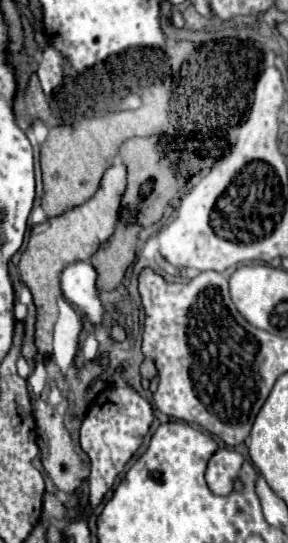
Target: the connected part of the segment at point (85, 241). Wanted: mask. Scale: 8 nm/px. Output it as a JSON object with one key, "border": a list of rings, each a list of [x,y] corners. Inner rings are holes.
{"border":[[[116,162],[112,168],[106,170],[98,192],[86,204],[76,206],[56,218],[50,218],[42,226],[32,228],[30,242],[20,258],[18,270],[20,270],[20,280],[32,292],[32,300],[36,306],[34,344],[38,348],[38,354],[44,358],[50,358],[52,354],[52,328],[58,316],[56,298],[62,296],[60,272],[68,264],[74,264],[78,260],[90,260],[90,256],[98,250],[98,246],[112,236],[114,226],[118,222],[118,210],[124,190],[126,190],[126,166],[122,162]],[[46,280],[48,280],[48,296],[46,296]]]}

